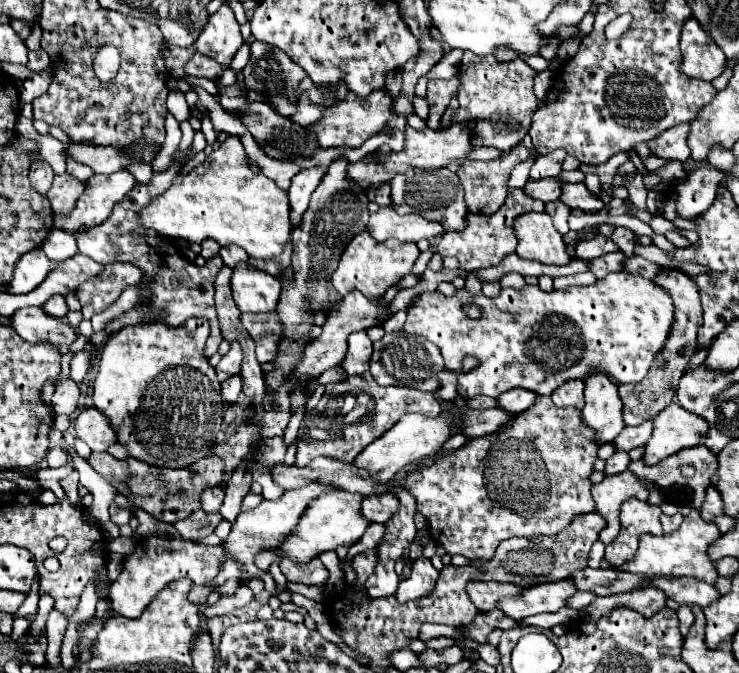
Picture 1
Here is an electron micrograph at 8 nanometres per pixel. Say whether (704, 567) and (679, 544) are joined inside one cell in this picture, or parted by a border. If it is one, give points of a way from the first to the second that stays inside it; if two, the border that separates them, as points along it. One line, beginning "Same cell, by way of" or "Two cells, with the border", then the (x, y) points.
Same cell, by way of (689, 560)

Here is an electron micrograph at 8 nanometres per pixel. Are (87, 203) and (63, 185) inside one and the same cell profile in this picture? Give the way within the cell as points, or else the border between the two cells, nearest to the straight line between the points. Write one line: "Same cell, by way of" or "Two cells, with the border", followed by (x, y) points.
Two cells, with the border (55, 217), (63, 216), (71, 211), (78, 198), (82, 196), (83, 191), (86, 190), (87, 182)

